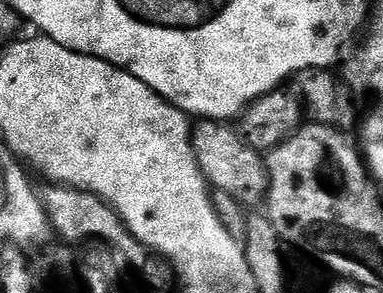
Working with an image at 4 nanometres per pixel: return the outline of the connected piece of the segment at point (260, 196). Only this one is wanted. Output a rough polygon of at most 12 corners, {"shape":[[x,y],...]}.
{"shape":[[231,125],[191,127],[198,168],[241,207],[265,201],[268,167]]}

